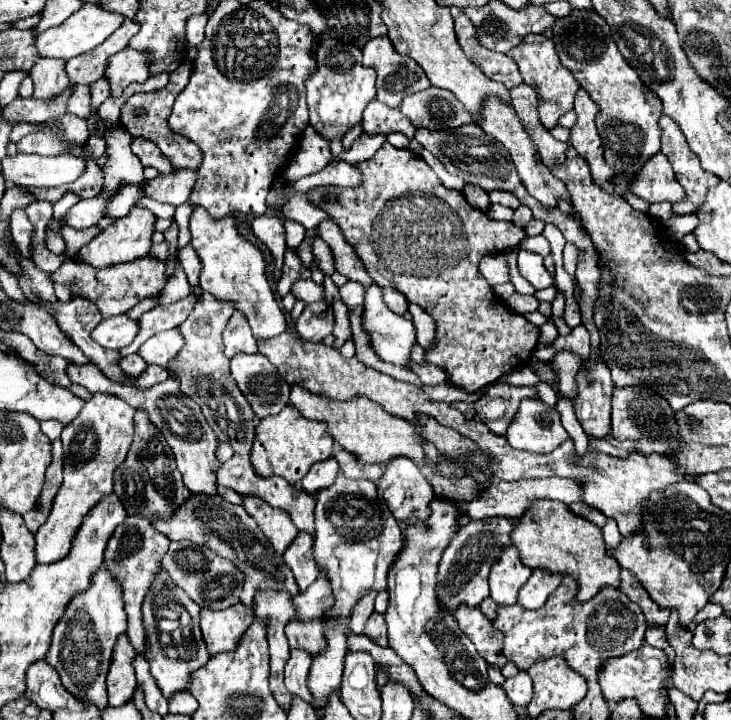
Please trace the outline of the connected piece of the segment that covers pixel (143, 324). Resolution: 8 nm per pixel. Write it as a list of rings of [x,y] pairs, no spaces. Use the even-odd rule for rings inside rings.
[[[187,295],[185,299],[177,301],[177,303],[171,303],[167,307],[155,307],[152,310],[144,313],[138,320],[139,332],[137,337],[133,340],[131,345],[119,349],[119,353],[125,357],[125,355],[131,355],[131,353],[137,353],[139,347],[149,339],[153,337],[155,333],[161,333],[165,329],[175,329],[181,325],[181,321],[187,319],[189,311],[193,311],[195,307],[195,295]]]

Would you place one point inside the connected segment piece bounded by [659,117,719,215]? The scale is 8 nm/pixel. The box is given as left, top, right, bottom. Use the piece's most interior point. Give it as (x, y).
(686, 165)

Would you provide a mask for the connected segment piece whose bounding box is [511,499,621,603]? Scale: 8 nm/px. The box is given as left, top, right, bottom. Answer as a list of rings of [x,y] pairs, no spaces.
[[[539,499],[529,511],[517,521],[515,531],[511,535],[513,545],[521,553],[521,561],[531,569],[545,569],[549,573],[571,575],[577,581],[579,603],[593,599],[601,589],[613,587],[619,589],[619,563],[607,553],[605,541],[601,539],[601,529],[587,519],[579,519],[569,511],[565,503]]]

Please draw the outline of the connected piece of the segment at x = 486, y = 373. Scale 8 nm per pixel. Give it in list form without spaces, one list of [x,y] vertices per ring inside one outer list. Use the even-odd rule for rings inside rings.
[[[387,141],[377,153],[357,163],[363,173],[363,183],[357,189],[339,187],[315,187],[309,191],[311,201],[323,207],[331,219],[337,221],[345,239],[353,245],[357,255],[363,259],[367,273],[379,287],[393,287],[407,297],[409,303],[423,307],[437,323],[437,345],[427,353],[427,363],[439,365],[447,371],[449,381],[467,393],[479,391],[503,375],[525,367],[537,347],[539,329],[529,323],[523,315],[509,311],[501,305],[501,299],[491,291],[479,275],[479,263],[487,253],[503,253],[515,249],[525,231],[509,221],[493,221],[485,211],[471,207],[463,193],[445,187],[431,167],[421,159],[421,155],[409,149],[395,149]],[[333,191],[339,195],[337,203],[321,201],[321,193]]]

